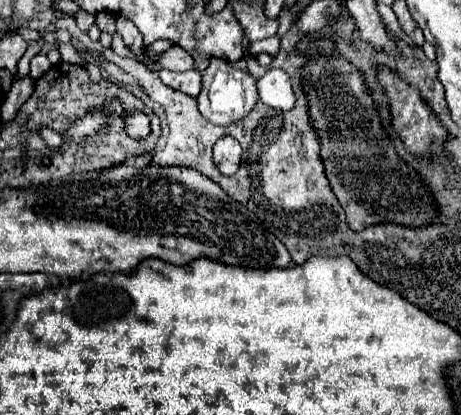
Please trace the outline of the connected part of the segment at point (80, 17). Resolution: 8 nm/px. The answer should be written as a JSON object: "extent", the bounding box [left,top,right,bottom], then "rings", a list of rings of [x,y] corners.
{"extent":[74,11,96,33],"rings":[[[77,11],[74,15],[79,29],[84,33],[88,33],[89,28],[96,20],[96,16],[83,11]]]}

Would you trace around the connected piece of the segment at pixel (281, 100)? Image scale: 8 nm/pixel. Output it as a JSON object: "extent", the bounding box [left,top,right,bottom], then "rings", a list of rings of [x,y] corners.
{"extent":[256,68,296,110],"rings":[[[274,68],[274,70],[266,72],[264,80],[256,80],[256,86],[258,86],[258,98],[262,104],[276,108],[276,110],[294,108],[296,96],[292,92],[290,76],[284,70]]]}

